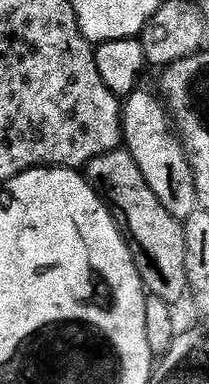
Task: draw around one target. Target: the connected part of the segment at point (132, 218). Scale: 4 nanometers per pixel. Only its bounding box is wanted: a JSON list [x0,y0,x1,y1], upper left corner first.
[82,148,188,304]

